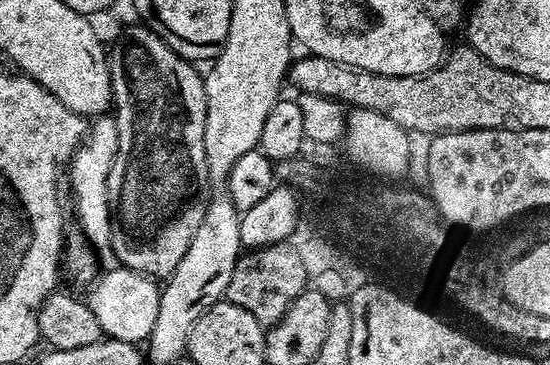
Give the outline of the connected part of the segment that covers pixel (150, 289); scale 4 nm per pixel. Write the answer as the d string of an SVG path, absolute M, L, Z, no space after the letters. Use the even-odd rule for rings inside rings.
M116 268L110 273L102 272L88 290L91 311L95 311L95 319L99 319L99 327L106 338L132 345L148 342L155 327L155 315L159 315L161 289L158 282L134 269Z

